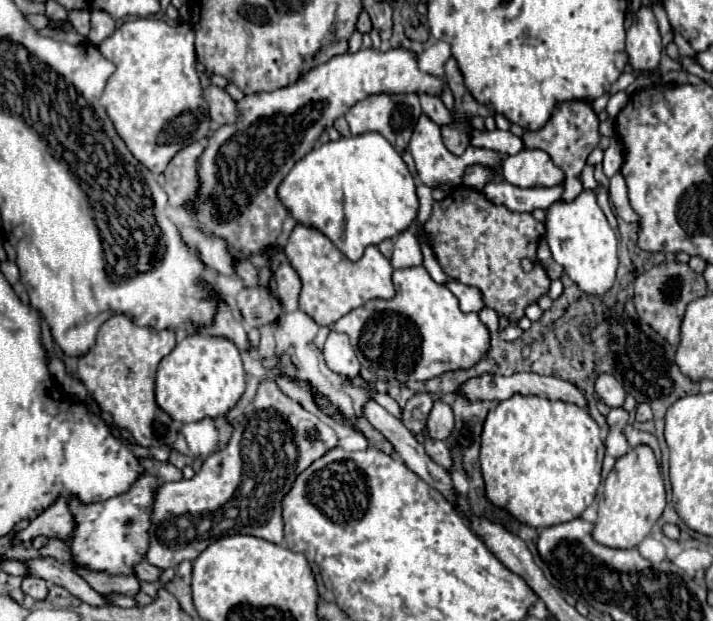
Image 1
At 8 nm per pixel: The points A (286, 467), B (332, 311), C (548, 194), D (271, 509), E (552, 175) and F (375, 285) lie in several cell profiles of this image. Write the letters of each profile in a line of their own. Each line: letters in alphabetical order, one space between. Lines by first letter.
A D
B F
C
E

